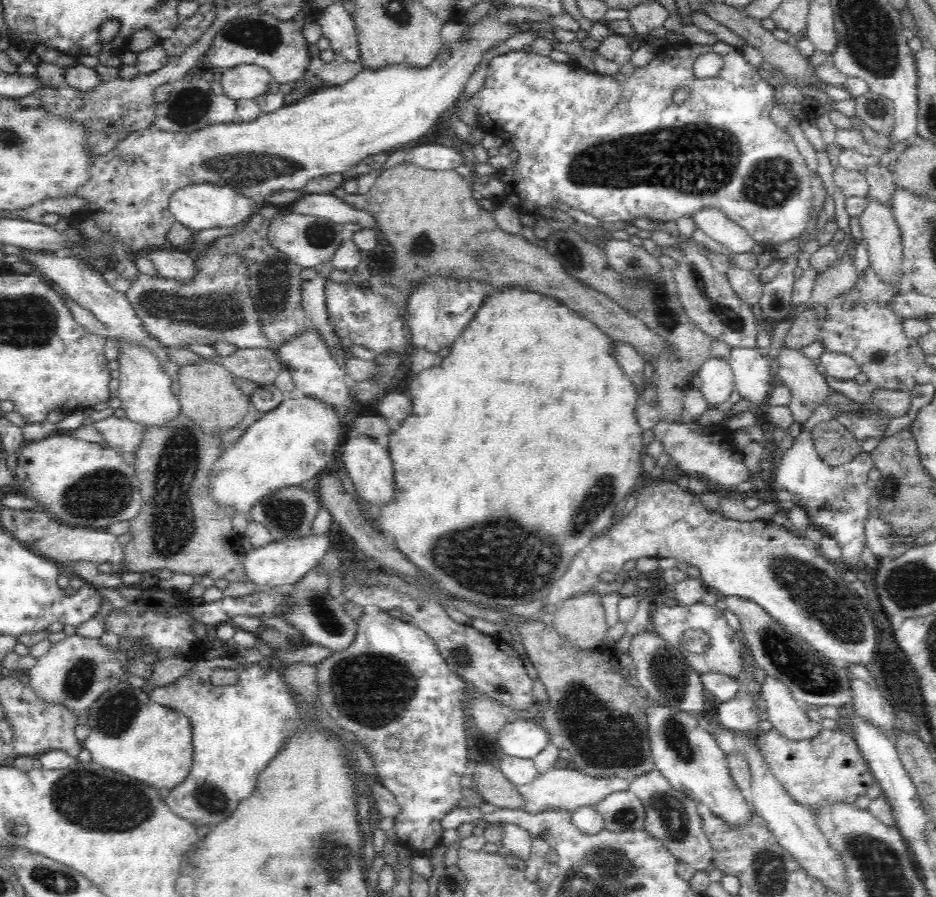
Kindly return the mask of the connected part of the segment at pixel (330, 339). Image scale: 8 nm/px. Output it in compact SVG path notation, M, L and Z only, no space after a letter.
M302 268L301 277L302 308L308 316L311 326L318 331L318 335L326 343L330 355L346 368L347 360L351 359L351 356L347 356L347 350L343 344L344 338L335 333L328 316L325 299L326 278L320 277L314 268Z

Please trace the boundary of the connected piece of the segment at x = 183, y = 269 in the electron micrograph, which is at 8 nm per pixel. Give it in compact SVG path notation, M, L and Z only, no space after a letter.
M154 249L147 256L156 267L158 274L166 279L174 279L182 284L191 283L196 274L195 259L181 249Z

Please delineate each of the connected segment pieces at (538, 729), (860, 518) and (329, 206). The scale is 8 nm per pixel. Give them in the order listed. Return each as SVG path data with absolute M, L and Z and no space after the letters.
M519 717L502 726L502 730L496 734L496 742L504 754L534 759L549 743L549 734L542 724L537 725Z
M820 406L816 408L812 417L804 426L801 426L802 433L794 440L791 448L782 456L782 462L776 467L776 474L772 478L777 489L788 490L796 496L803 498L802 508L808 513L812 523L820 526L826 535L836 539L841 548L841 558L847 567L855 565L860 560L862 545L865 544L865 523L873 514L867 503L872 492L866 487L868 473L874 467L871 461L871 454L863 452L857 455L851 462L829 466L818 459L817 451L812 439L812 430L816 426L836 420L848 430L856 441L864 444L866 441L877 442L882 438L887 422L877 418L863 416L865 412L858 412L856 416L841 416L839 410Z
M310 194L298 198L283 207L283 211L321 216L336 224L357 222L361 228L378 230L374 217L365 209L354 209L334 194Z

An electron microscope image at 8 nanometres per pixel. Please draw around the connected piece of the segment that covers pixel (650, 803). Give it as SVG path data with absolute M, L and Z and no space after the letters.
M656 768L630 782L628 789L644 805L646 815L645 831L667 845L678 860L687 862L694 871L709 871L713 866L713 849L702 830L702 821L696 808L696 801L676 790Z

